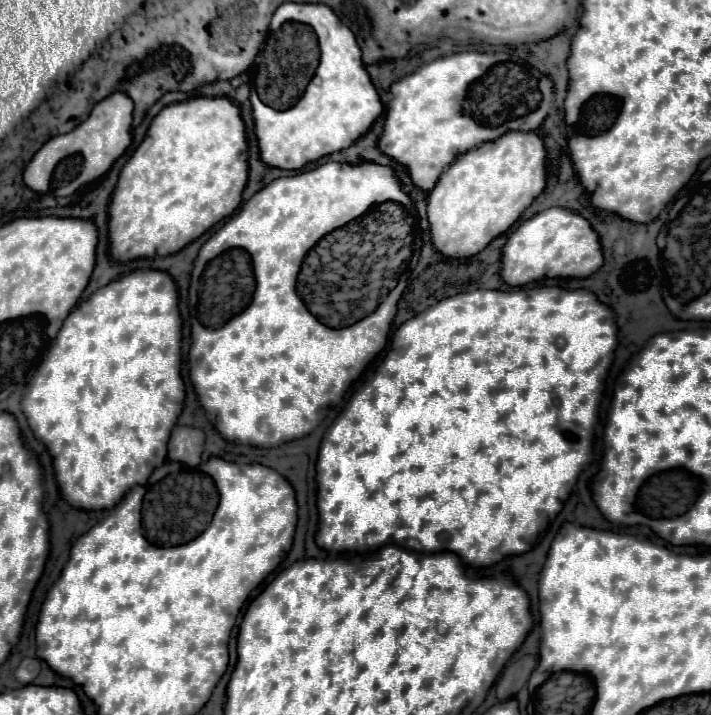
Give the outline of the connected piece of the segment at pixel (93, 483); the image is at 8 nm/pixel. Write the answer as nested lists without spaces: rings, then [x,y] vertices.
[[[158,270],[130,272],[124,278],[110,282],[108,286],[104,286],[102,290],[92,294],[88,300],[80,302],[72,310],[72,314],[68,314],[66,322],[62,324],[62,330],[58,332],[58,338],[54,339],[54,344],[44,355],[33,374],[30,385],[27,386],[22,398],[22,412],[28,420],[34,436],[46,446],[48,454],[52,456],[60,496],[70,506],[80,508],[80,510],[110,510],[124,498],[124,494],[132,486],[146,482],[146,478],[152,474],[152,470],[158,468],[166,460],[166,442],[168,442],[172,426],[178,420],[178,414],[182,410],[182,400],[184,400],[184,382],[180,378],[180,328],[182,328],[182,320],[178,314],[176,284],[172,282],[172,278],[166,272],[158,272]]]

